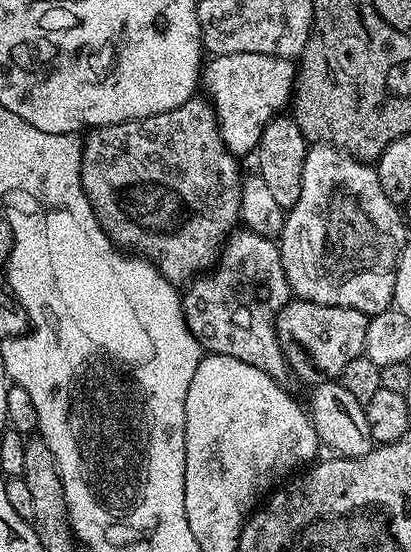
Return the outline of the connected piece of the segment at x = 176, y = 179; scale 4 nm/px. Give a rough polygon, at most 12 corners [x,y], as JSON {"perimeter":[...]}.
{"perimeter":[[194,97],[92,128],[81,187],[174,285],[216,264],[243,170]]}

